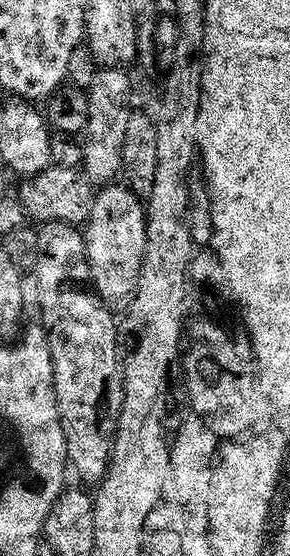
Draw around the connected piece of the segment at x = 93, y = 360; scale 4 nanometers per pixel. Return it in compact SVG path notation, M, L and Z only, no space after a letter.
M53 221L40 225L36 231L39 320L49 338L65 455L72 471L74 468L86 480L86 485L93 486L105 473L119 422L119 410L123 406L117 320L109 305L104 304L93 290L82 229L75 224Z

